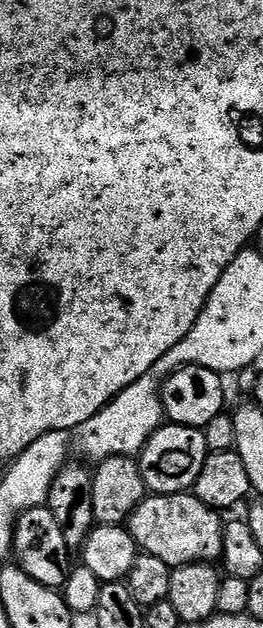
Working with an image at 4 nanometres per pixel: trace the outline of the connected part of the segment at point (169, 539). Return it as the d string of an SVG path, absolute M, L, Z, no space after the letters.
M178 492L161 496L158 494L148 495L146 500L139 504L129 521L129 531L136 544L146 555L153 558L161 558L172 570L190 564L209 564L218 561L223 555L223 530L224 521L219 521L220 513L214 508L205 506L191 492Z

